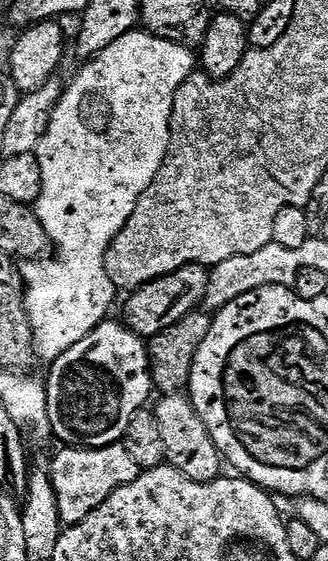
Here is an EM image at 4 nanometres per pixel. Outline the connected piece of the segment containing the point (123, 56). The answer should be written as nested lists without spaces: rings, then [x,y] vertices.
[[[133,31],[122,35],[122,39],[110,43],[110,47],[106,47],[106,51],[85,60],[81,65],[84,66],[77,71],[76,78],[70,83],[67,82],[60,104],[56,106],[52,116],[50,127],[38,143],[35,152],[38,163],[42,167],[42,191],[34,203],[34,208],[42,227],[46,227],[49,242],[55,248],[56,245],[60,248],[60,258],[57,261],[44,259],[39,263],[25,264],[22,269],[22,300],[24,310],[28,312],[29,325],[32,328],[32,348],[35,356],[39,360],[41,357],[45,363],[51,363],[55,361],[58,355],[70,351],[70,347],[74,347],[74,343],[86,339],[86,335],[90,335],[90,331],[94,331],[94,327],[98,327],[111,314],[108,312],[112,309],[112,300],[118,296],[118,290],[116,284],[112,282],[104,269],[104,256],[108,253],[108,248],[112,246],[112,240],[116,238],[118,231],[122,231],[122,227],[130,219],[130,215],[134,215],[134,207],[138,203],[138,199],[146,191],[146,187],[150,187],[150,183],[154,183],[154,175],[158,175],[158,171],[166,159],[170,135],[172,134],[170,123],[174,111],[176,89],[182,87],[184,80],[197,68],[198,57],[193,50],[187,49],[185,45],[170,43],[166,39],[158,39],[143,31]]]

